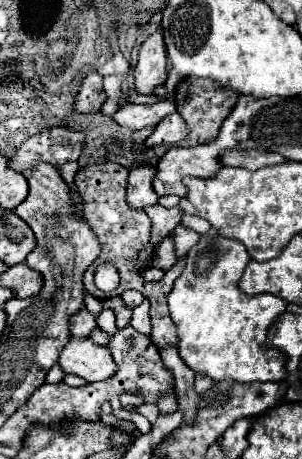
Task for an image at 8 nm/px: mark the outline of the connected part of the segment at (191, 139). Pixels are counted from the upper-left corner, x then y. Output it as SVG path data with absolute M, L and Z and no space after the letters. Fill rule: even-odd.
M183 78L175 90L175 106L191 132L183 142L179 142L179 146L199 146L203 142L211 142L211 138L219 134L223 118L231 114L231 106L235 106L237 100L239 94L235 94L235 90L223 90L221 86L215 86L207 78Z

